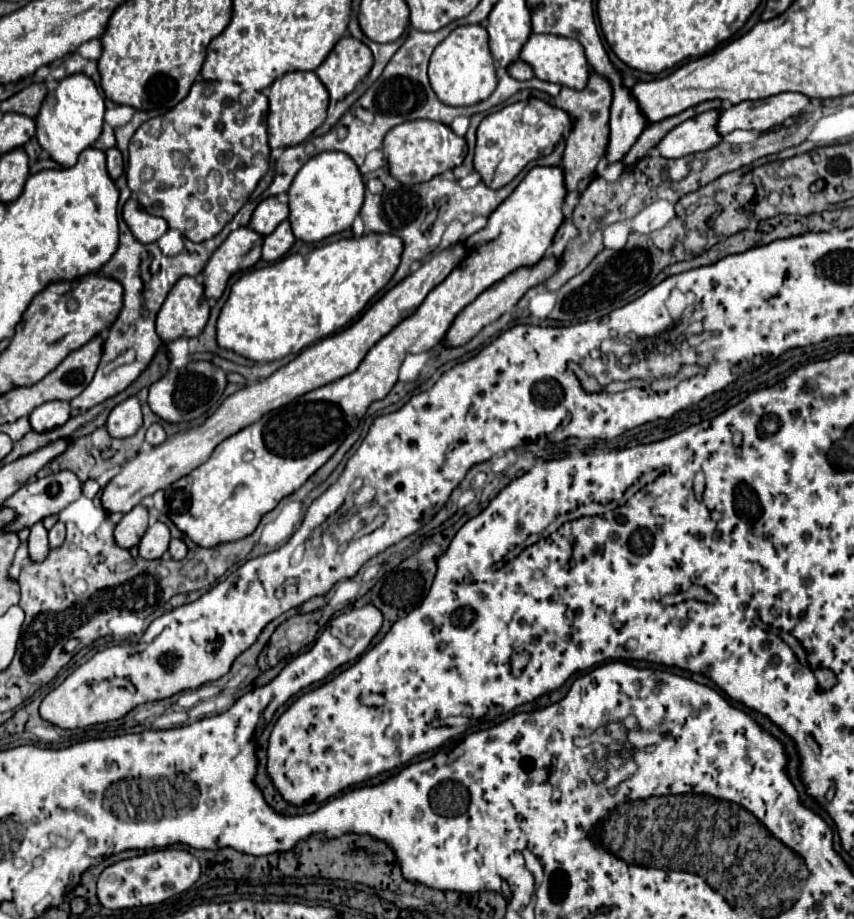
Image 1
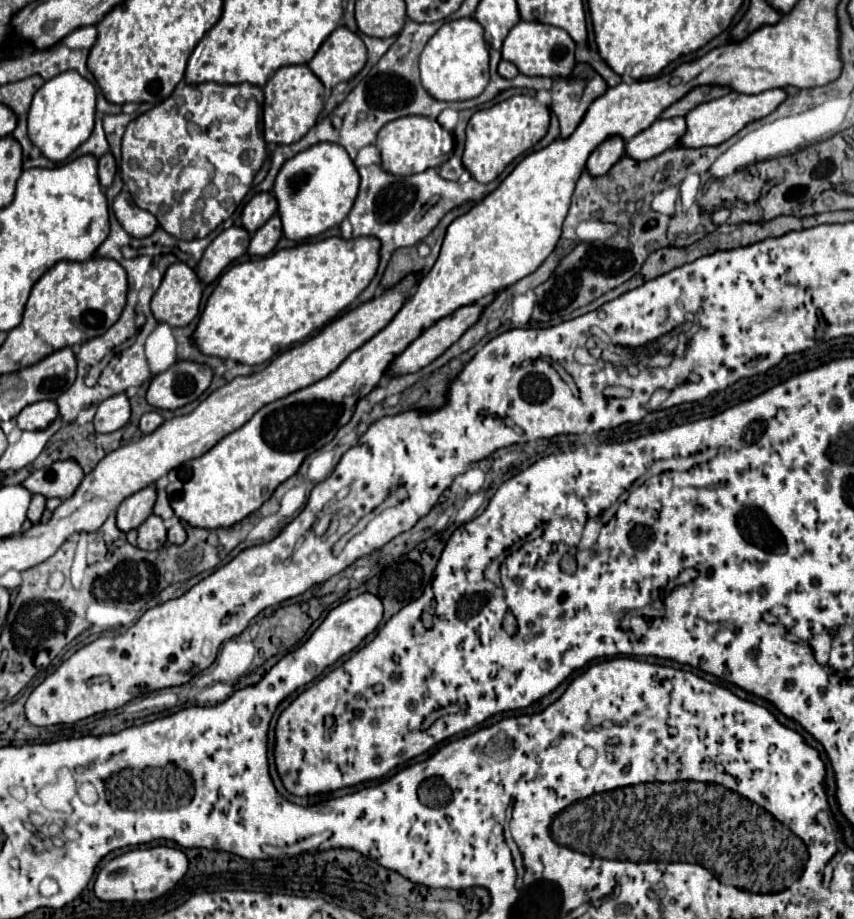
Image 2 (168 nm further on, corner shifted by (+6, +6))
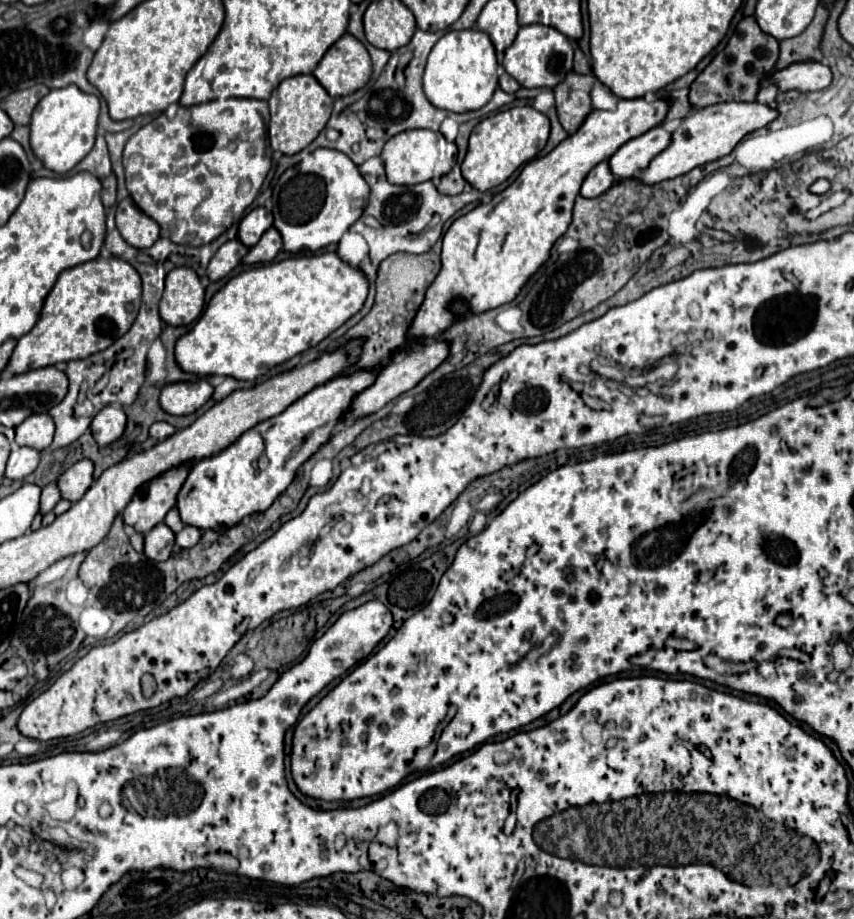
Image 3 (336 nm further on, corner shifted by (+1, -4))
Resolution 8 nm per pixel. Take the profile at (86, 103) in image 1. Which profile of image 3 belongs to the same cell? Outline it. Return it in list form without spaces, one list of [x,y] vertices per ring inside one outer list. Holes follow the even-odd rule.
[[[77,86],[51,90],[45,98],[41,98],[41,102],[35,106],[31,114],[29,128],[33,154],[43,162],[45,168],[53,170],[55,174],[69,172],[93,148],[99,112],[99,98],[81,92]]]

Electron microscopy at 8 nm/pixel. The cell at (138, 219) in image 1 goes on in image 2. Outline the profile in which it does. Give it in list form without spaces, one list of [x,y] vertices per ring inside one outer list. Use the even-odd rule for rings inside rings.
[[[122,190],[116,196],[116,200],[112,204],[112,210],[114,210],[118,222],[122,224],[122,228],[130,236],[144,238],[144,236],[150,236],[158,228],[158,220],[150,212],[146,212],[142,208],[136,208],[128,190]]]

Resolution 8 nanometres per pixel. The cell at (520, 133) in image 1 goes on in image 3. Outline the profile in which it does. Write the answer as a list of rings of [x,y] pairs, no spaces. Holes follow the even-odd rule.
[[[533,106],[509,108],[483,118],[471,132],[469,150],[461,164],[463,178],[477,190],[485,192],[503,184],[519,166],[533,160],[549,138],[549,118]]]

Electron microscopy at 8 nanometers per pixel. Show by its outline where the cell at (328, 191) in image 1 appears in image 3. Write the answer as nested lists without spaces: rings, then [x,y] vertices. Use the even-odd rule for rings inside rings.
[[[317,148],[309,156],[305,156],[297,166],[285,170],[277,184],[273,186],[273,226],[279,230],[283,238],[283,250],[299,254],[299,252],[315,252],[329,244],[341,240],[341,236],[349,230],[353,222],[357,222],[363,214],[363,208],[369,200],[369,186],[359,174],[357,166],[349,156],[329,148]]]

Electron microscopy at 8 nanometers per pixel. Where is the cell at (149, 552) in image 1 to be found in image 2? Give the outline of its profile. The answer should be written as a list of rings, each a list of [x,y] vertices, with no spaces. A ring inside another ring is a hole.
[[[152,514],[138,526],[138,548],[158,550],[162,548],[164,540],[166,540],[166,528],[160,516]]]

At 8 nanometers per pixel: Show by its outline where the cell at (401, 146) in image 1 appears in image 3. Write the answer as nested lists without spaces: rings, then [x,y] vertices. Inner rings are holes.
[[[405,130],[405,132],[387,140],[387,144],[381,152],[381,160],[385,164],[385,172],[387,172],[389,182],[411,186],[411,184],[427,182],[427,180],[441,178],[443,174],[447,174],[456,164],[456,154],[456,144],[447,141],[440,132]]]

